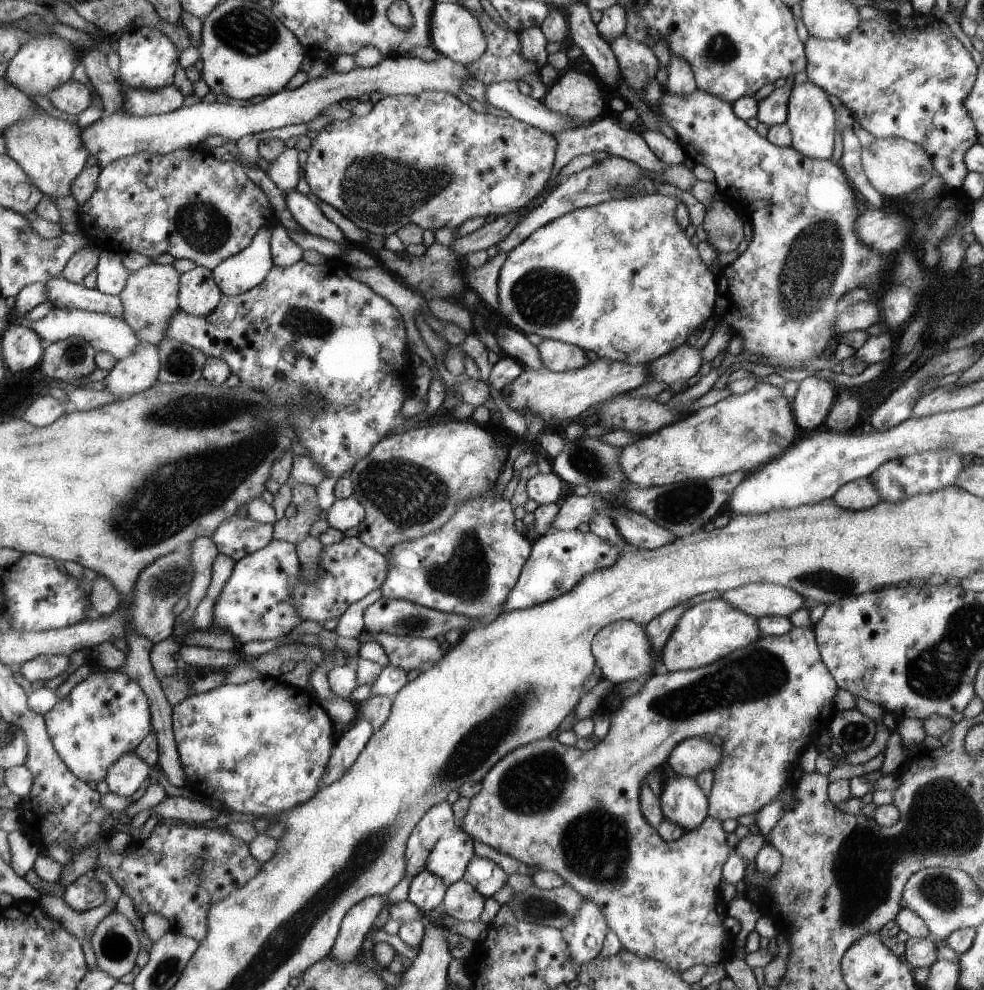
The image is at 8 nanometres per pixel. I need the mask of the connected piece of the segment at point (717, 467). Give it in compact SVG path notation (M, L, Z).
M770 383L756 384L742 395L729 396L708 407L700 407L687 417L667 424L625 448L621 448L619 463L628 482L643 486L670 485L678 481L712 481L716 477L744 471L746 475L759 471L778 458L798 438L798 426L792 420L792 406L781 388Z

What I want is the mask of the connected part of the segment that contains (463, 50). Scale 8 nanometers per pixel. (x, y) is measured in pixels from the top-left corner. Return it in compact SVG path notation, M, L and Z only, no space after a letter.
M435 3L432 16L432 46L454 62L472 65L488 50L488 38L482 23L466 7L454 3Z

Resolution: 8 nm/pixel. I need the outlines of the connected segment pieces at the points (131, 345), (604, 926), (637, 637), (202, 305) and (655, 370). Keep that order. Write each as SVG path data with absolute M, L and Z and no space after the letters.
M54 308L42 320L32 323L30 326L37 333L40 333L46 347L74 335L80 335L87 338L96 347L96 350L111 352L119 360L131 357L136 348L140 346L141 341L141 338L135 333L135 330L126 319L118 318L110 313L99 313L82 309L66 310Z
M585 899L573 921L560 930L567 942L569 955L580 968L583 962L591 961L602 952L610 924L599 906Z
M631 620L614 621L603 626L591 642L591 653L595 655L595 664L602 671L601 677L616 686L628 680L638 679L646 682L661 671L662 656L653 653L645 625Z
M196 267L181 275L179 308L188 314L207 317L219 306L223 295L208 267Z
M680 345L672 353L665 354L649 364L651 382L657 380L672 386L674 382L687 381L698 373L704 364L701 349Z

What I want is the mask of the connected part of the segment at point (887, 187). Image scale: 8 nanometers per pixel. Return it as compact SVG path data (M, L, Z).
M890 137L887 139L876 139L869 148L861 150L861 163L864 172L867 174L869 183L885 198L896 198L901 195L916 191L924 183L928 182L934 174L936 174L934 162L932 162L931 155L927 150L919 144L910 142L906 139L899 139L898 137Z

